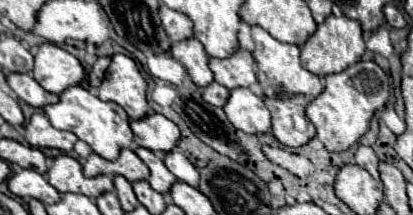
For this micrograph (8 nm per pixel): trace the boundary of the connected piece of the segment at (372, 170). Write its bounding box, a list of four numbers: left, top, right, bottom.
[354,145,380,181]

